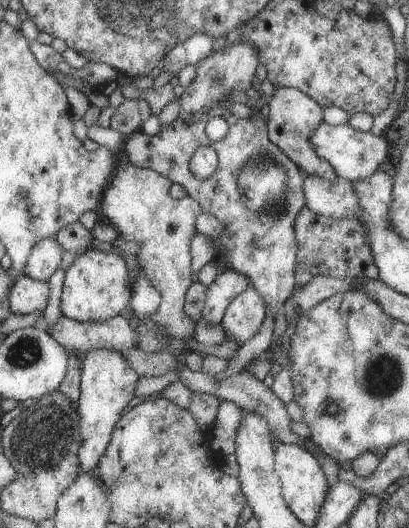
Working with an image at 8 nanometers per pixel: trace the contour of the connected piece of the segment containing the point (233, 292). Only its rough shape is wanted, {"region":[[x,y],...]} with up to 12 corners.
{"region":[[227,269],[205,288],[201,317],[219,323],[249,278]]}

